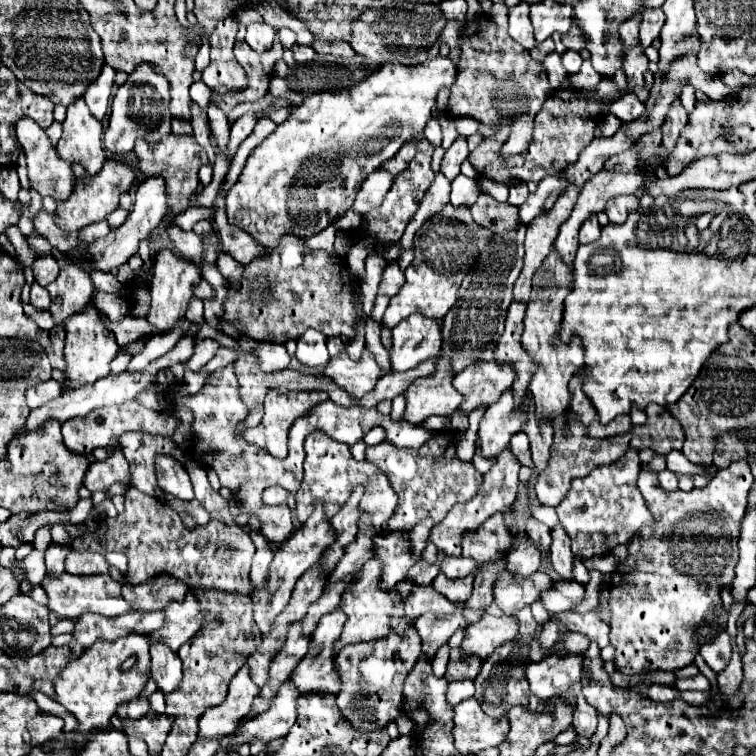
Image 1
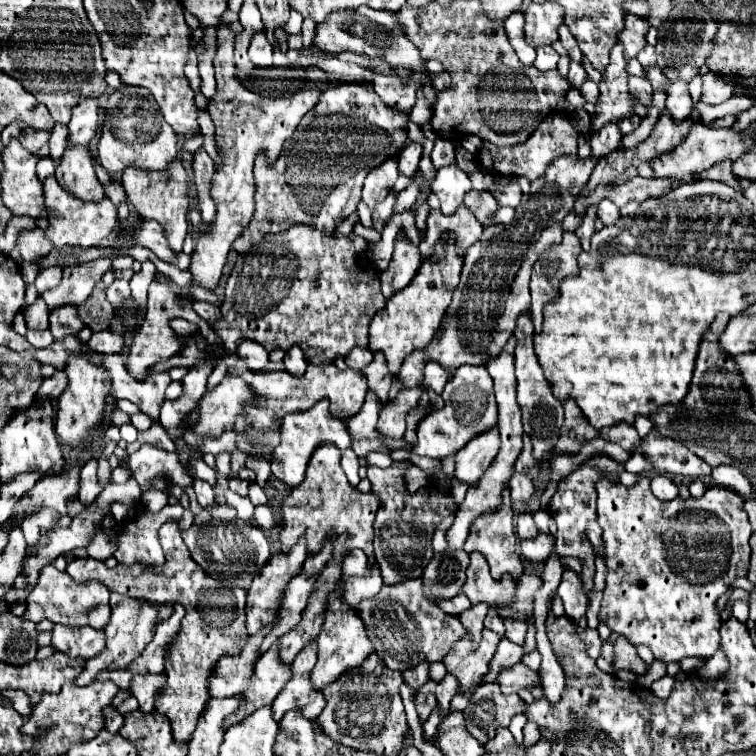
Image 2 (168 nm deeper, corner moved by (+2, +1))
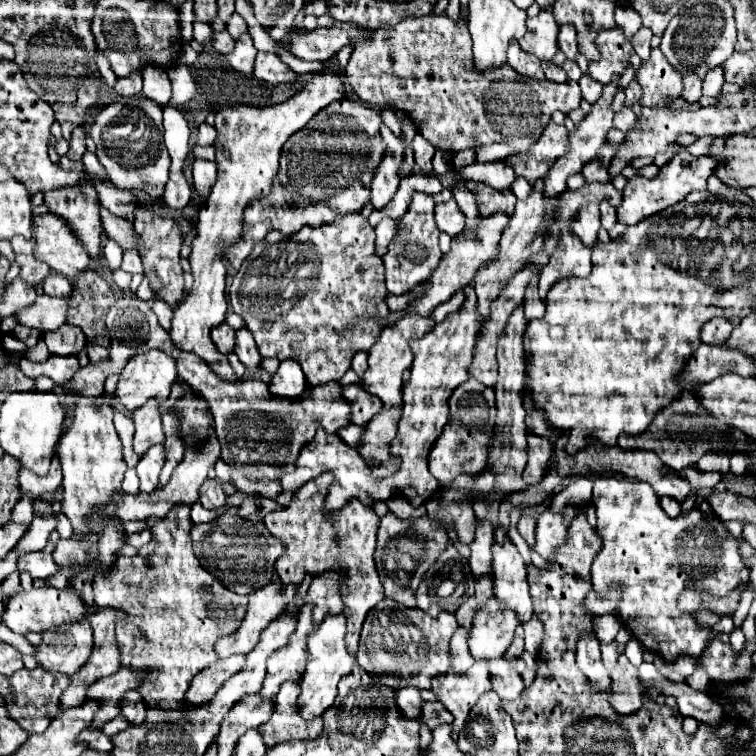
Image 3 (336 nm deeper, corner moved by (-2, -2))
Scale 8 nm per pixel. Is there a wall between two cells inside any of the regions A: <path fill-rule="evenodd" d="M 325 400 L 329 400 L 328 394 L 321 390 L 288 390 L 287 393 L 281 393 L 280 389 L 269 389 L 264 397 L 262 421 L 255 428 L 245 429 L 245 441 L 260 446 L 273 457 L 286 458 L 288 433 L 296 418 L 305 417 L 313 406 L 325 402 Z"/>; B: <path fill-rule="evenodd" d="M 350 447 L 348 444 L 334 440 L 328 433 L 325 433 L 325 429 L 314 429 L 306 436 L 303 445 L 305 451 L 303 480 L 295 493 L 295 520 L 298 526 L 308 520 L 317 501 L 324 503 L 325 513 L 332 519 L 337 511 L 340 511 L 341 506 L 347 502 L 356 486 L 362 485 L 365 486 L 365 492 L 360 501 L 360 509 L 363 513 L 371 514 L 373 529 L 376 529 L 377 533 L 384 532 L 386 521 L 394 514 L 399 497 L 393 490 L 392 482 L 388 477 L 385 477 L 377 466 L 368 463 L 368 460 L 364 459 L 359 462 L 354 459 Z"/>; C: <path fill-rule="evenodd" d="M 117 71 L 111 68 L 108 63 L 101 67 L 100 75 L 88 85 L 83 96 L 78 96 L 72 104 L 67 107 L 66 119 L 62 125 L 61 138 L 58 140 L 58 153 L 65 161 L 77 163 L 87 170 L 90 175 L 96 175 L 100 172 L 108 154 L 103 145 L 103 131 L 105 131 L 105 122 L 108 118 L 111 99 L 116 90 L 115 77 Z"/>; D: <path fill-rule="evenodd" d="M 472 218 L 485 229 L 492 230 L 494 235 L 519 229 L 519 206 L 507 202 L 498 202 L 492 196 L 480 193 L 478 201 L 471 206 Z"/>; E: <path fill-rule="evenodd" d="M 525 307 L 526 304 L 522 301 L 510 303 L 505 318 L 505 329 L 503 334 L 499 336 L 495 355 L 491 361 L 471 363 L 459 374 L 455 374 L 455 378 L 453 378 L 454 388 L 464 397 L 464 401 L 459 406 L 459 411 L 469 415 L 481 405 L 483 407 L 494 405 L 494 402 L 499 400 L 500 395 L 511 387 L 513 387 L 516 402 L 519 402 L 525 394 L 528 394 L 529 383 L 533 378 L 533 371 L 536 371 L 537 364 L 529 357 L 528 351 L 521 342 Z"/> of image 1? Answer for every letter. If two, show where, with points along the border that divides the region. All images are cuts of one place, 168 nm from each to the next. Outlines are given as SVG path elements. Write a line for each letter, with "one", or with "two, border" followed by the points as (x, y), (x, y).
A: one
B: one
C: two, border (83, 95), (83, 100), (92, 115), (103, 121)
D: one
E: two, border (492, 359), (508, 363), (514, 368), (515, 377), (511, 383), (512, 386)

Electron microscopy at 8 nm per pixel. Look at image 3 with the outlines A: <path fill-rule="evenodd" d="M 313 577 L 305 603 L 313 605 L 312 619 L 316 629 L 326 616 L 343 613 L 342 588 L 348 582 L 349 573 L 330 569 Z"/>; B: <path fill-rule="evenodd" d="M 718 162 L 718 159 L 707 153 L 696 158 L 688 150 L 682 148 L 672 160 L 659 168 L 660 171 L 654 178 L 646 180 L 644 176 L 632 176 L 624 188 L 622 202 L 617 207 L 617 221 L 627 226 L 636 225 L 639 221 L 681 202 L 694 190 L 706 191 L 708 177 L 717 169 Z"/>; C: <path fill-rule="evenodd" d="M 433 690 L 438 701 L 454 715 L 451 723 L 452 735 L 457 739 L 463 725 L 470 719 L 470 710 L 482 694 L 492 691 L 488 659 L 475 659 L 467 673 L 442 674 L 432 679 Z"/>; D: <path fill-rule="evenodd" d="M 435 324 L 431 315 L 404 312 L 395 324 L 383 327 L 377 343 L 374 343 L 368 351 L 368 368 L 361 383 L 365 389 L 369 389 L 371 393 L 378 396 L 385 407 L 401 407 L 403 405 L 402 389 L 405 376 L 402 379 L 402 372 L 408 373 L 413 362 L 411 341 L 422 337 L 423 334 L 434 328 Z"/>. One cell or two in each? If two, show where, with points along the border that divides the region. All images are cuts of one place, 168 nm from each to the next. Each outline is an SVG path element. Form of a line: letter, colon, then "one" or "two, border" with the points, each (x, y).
A: one
B: one
C: one
D: one

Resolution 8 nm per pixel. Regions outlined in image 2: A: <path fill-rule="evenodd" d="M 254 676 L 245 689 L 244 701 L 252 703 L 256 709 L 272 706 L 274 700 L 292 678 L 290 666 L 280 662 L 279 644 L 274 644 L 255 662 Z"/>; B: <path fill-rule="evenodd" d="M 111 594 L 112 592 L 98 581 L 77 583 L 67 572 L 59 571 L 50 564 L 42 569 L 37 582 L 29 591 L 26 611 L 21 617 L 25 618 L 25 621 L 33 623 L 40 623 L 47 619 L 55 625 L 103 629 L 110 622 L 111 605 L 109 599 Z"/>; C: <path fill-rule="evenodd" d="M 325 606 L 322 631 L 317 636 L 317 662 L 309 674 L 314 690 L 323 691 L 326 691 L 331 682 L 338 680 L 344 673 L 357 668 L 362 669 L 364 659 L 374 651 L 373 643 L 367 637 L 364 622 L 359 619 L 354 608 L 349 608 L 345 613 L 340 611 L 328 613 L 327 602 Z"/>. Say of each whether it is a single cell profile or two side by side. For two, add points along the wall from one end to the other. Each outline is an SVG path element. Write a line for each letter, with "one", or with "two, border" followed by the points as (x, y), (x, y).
A: one
B: one
C: one

